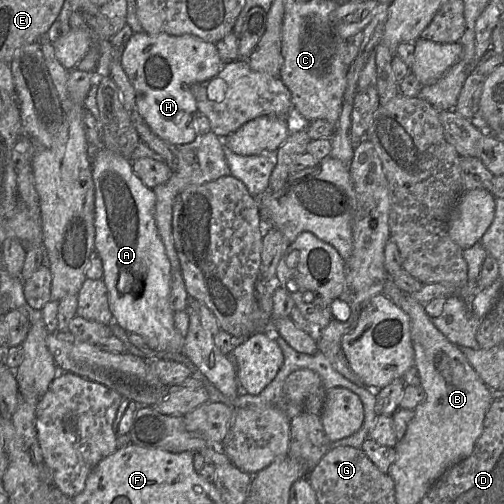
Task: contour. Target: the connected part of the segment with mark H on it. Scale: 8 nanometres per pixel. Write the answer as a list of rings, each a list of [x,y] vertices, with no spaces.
[[[142,31],[133,33],[128,40],[121,63],[134,87],[138,111],[150,129],[175,146],[193,142],[197,137],[193,117],[198,107],[191,86],[208,81],[220,72],[223,61],[216,44],[189,34],[152,35]]]

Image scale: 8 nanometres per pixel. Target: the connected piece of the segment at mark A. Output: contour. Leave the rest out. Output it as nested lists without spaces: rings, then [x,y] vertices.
[[[101,147],[91,159],[95,187],[94,248],[103,266],[103,280],[107,288],[108,305],[113,320],[128,333],[143,337],[148,347],[156,352],[181,352],[184,337],[176,329],[170,303],[171,265],[159,235],[154,210],[156,195],[136,175],[130,159]]]

